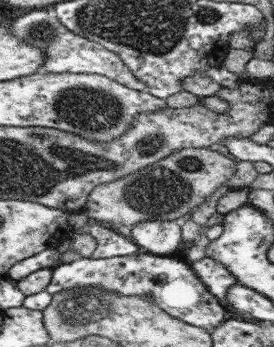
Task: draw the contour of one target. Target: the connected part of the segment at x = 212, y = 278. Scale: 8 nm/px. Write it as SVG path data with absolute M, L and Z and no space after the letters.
M204 257L199 261L194 261L190 263L190 267L193 269L195 275L197 275L197 278L205 284L205 288L209 289L210 293L226 309L233 310L231 306L225 304L227 289L233 287L233 285L239 285L239 282L235 280L235 276L231 276L231 271L227 271L227 268L223 264L210 257Z

